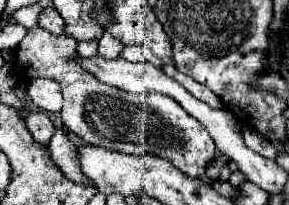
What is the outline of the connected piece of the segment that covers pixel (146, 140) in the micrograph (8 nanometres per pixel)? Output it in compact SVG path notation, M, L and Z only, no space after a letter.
M40 27L30 29L16 47L16 65L20 73L28 79L48 77L60 83L66 101L66 109L62 109L60 115L66 129L76 133L86 145L132 155L140 151L158 155L178 165L180 171L190 173L190 177L198 177L205 183L212 181L204 173L204 167L216 155L216 147L202 123L188 115L172 97L160 93L132 95L94 79L92 73L80 67L76 55L76 41L72 37L52 35Z

